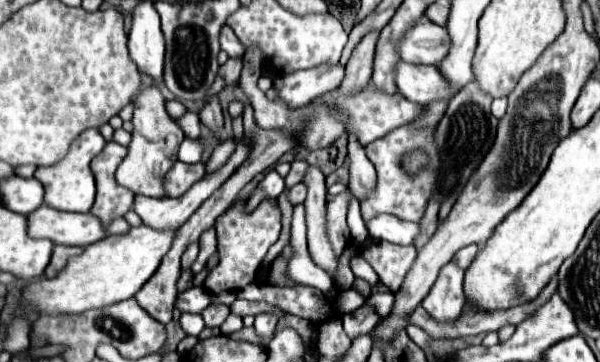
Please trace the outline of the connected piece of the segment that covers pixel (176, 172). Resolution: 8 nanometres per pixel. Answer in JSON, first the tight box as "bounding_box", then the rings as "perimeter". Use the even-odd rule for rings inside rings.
{"bounding_box":[169,161,205,197],"perimeter":[[[177,161],[169,171],[169,197],[181,197],[203,175],[205,175],[203,163],[187,165],[187,163]]]}

